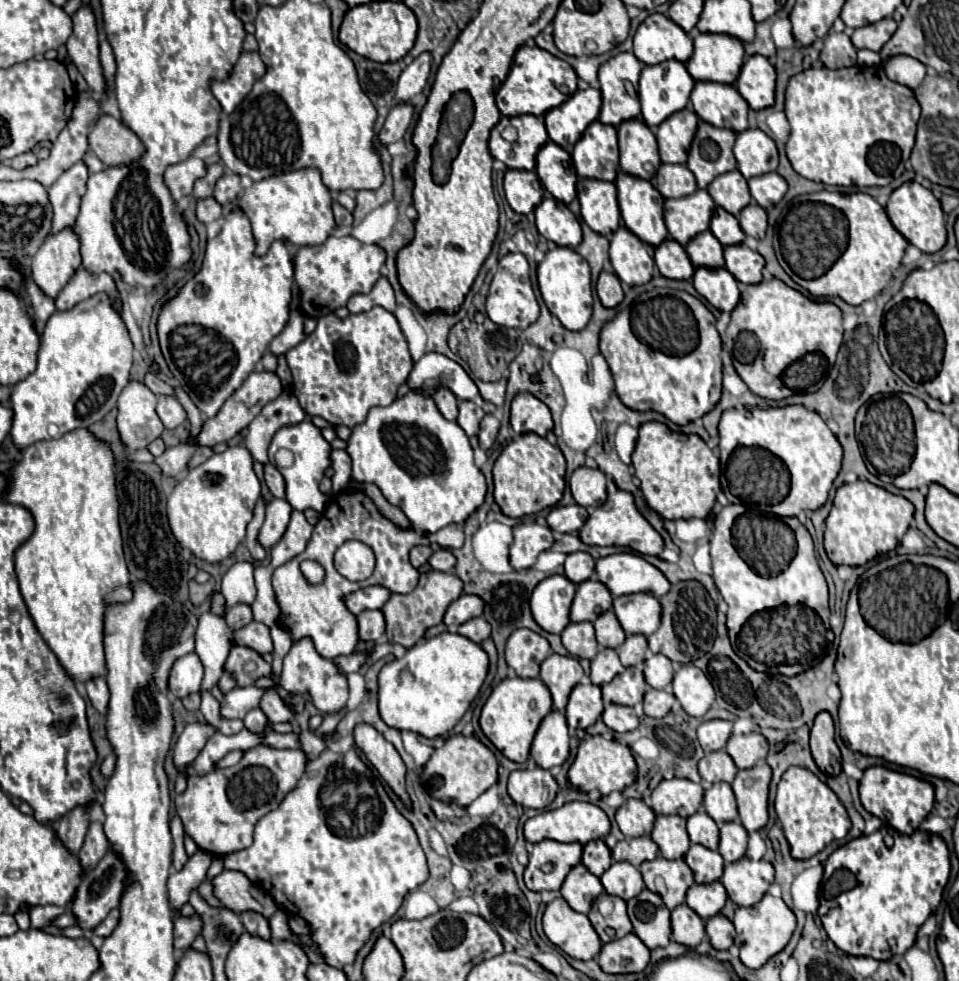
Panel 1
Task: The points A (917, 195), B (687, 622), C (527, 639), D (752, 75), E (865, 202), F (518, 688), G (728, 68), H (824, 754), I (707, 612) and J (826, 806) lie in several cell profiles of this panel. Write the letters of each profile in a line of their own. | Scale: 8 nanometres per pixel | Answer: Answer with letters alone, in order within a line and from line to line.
A
B I
C
D
E
F
G
H
J

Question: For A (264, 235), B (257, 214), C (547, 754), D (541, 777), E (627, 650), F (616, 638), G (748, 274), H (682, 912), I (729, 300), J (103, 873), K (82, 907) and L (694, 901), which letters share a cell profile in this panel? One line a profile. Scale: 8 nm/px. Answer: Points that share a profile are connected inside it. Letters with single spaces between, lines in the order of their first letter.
A B
C
D
E
F
G
H
I
J K
L

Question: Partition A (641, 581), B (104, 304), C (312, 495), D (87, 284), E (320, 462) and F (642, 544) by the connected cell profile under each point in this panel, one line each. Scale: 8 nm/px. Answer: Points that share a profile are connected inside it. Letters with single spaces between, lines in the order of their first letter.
A
B
C E
D
F

